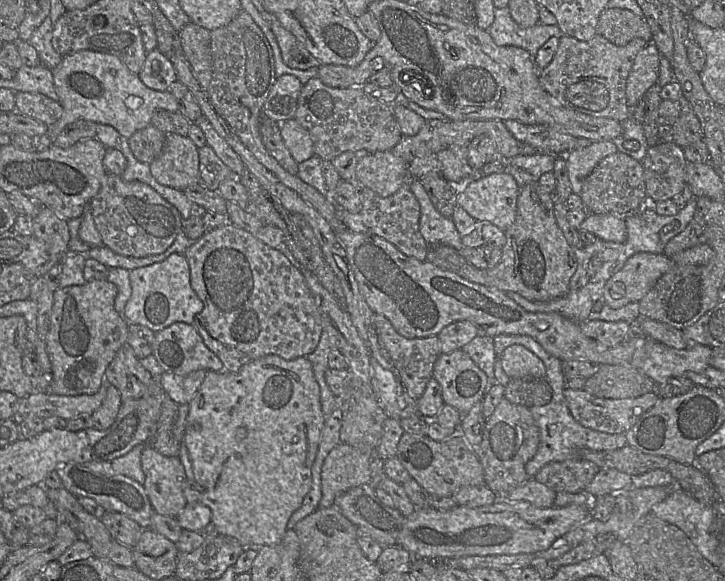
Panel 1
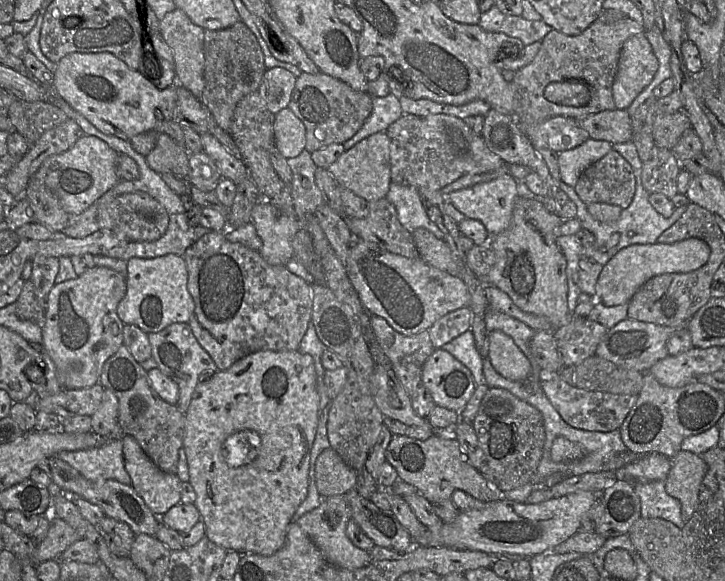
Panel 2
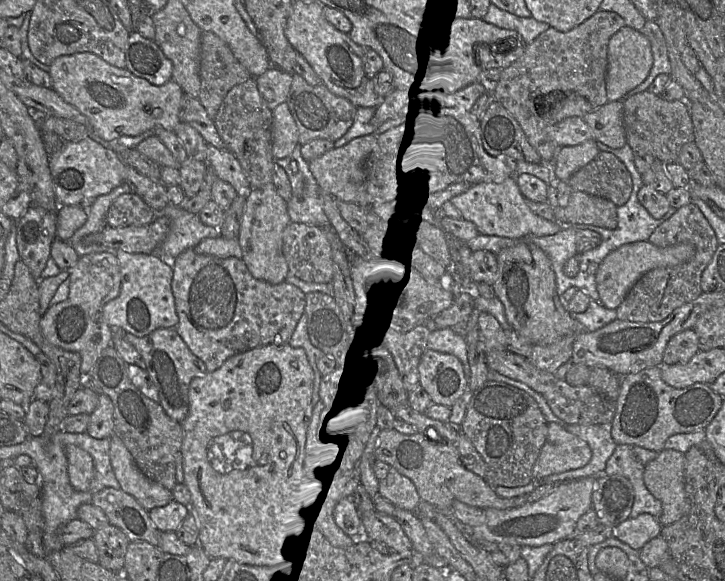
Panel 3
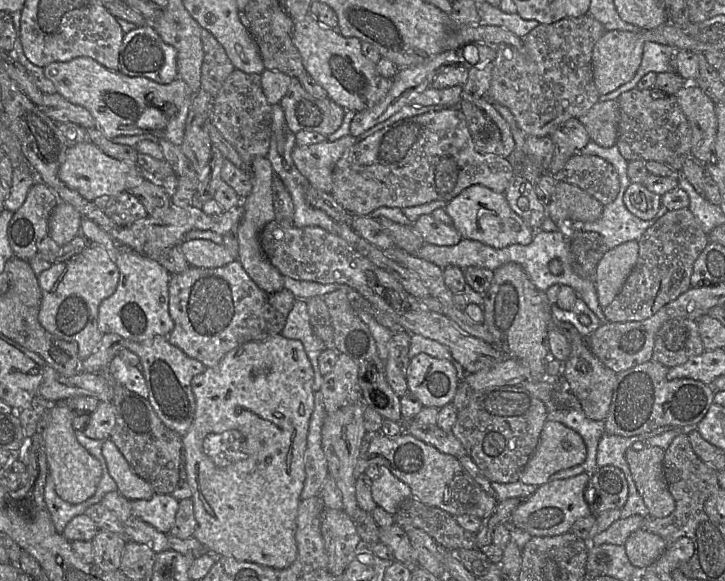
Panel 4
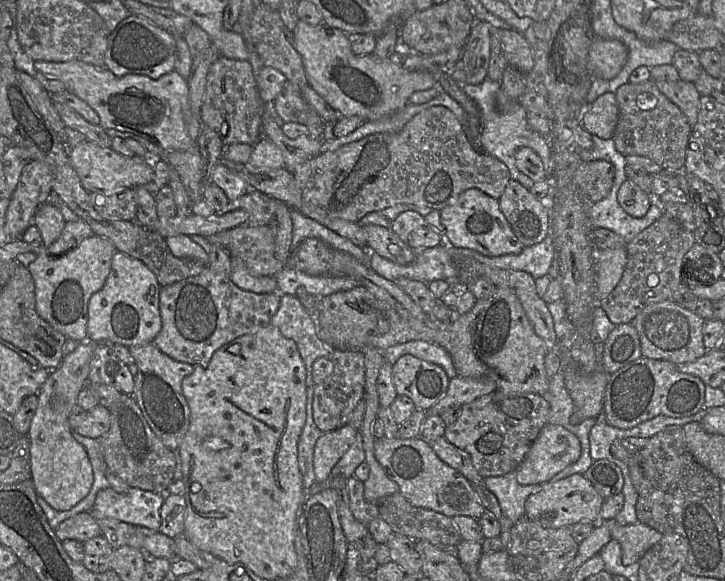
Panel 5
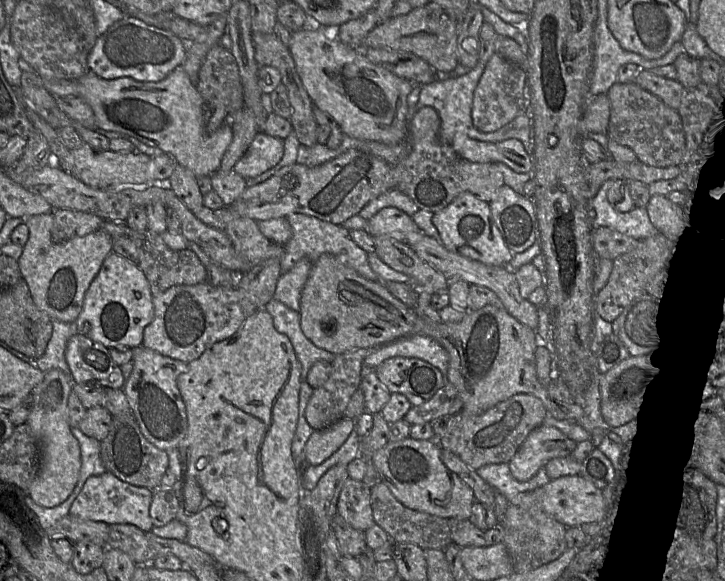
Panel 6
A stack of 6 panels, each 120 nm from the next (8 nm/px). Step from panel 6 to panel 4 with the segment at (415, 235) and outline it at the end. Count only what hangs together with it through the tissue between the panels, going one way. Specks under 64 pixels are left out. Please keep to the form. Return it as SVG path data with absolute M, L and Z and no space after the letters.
M431 214L421 215L412 223L413 228L422 236L426 244L452 246L463 238L453 225L444 224Z

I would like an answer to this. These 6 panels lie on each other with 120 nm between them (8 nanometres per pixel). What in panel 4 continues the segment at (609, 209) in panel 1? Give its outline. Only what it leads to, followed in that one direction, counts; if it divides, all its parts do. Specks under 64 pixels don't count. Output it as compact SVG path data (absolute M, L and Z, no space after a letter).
M572 154L562 170L554 175L558 181L575 185L603 205L619 194L619 176L612 164L595 155Z

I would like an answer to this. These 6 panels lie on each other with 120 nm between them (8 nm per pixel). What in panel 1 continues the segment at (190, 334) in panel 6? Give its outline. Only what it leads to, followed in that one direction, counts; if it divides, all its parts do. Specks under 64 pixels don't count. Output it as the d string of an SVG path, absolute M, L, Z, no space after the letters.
M228 222L221 227L206 232L185 251L184 255L190 268L191 287L204 305L203 310L195 317L193 325L202 337L205 345L222 361L224 371L237 373L247 363L267 355L277 355L285 360L294 360L306 357L315 351L323 332L320 309L301 271L290 263L282 251L267 246L253 234Z

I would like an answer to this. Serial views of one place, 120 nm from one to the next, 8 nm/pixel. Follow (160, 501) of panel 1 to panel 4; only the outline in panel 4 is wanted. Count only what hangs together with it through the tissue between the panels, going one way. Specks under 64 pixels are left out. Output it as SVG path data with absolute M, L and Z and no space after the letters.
M107 439L102 447L109 475L117 485L117 491L130 501L148 500L155 494L149 483L131 469L117 446Z

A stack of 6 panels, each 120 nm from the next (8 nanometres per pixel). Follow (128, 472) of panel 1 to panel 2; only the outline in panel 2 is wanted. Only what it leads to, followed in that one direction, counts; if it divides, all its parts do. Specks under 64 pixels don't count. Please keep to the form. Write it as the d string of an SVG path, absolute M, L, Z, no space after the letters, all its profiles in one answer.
M112 439L88 450L62 451L55 457L68 463L89 481L115 480L131 485L124 467L121 439Z

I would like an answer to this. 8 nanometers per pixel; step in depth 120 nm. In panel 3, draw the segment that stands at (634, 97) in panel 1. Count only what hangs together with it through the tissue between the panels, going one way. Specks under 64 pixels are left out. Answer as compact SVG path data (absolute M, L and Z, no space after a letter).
M625 26L609 40L607 60L607 99L619 101L648 76L653 65L650 41L640 31Z

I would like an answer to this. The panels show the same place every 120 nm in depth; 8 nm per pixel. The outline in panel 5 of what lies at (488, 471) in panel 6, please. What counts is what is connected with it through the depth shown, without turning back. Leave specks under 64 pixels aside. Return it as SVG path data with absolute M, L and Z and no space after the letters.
M515 471L503 476L486 477L484 484L497 497L502 515L513 524L526 517L526 500L544 486L543 484L521 485L517 481Z

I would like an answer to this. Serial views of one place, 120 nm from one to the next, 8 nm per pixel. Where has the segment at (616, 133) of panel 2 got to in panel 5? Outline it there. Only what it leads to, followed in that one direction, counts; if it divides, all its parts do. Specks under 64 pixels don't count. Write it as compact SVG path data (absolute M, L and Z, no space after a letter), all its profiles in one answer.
M605 93L587 104L580 117L583 128L592 136L613 139L619 118L619 107L614 93Z

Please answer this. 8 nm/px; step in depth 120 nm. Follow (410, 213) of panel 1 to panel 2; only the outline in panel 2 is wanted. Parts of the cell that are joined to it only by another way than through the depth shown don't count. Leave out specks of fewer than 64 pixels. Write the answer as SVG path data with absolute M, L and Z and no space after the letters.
M386 198L367 202L368 216L347 218L354 238L382 245L387 251L409 258L420 258L411 232L400 223L395 206Z

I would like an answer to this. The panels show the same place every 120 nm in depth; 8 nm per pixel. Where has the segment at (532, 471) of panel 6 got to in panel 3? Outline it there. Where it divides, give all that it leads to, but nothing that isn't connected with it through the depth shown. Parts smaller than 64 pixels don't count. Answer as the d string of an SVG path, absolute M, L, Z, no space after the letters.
M548 423L547 439L533 467L534 479L586 466L592 457L588 443L557 423Z

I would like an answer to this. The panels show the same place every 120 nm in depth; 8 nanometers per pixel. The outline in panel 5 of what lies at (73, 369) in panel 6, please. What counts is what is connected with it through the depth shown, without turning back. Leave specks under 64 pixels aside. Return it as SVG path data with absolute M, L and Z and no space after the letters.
M97 343L90 362L89 385L110 385L123 394L131 395L134 391L134 377L113 352L112 345Z

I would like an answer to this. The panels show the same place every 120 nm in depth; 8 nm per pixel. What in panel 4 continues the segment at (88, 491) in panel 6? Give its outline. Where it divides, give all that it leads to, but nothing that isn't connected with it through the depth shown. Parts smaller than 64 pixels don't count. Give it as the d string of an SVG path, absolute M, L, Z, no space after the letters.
M154 494L148 500L130 501L132 513L161 533L169 534L175 523L179 501L171 494Z

